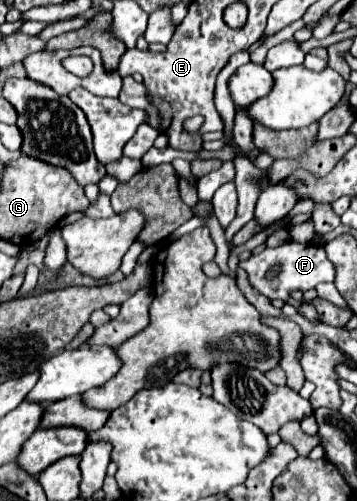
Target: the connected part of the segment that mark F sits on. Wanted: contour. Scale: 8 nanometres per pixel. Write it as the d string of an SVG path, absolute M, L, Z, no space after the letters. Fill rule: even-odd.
M288 241L288 243L284 243L276 249L266 247L262 253L252 255L248 261L240 261L240 267L248 273L250 283L260 293L264 293L268 299L282 299L282 301L288 301L290 293L296 291L296 289L298 291L308 291L308 289L314 289L320 283L330 283L334 279L334 265L328 261L324 247L318 247L314 243L302 245L302 243ZM276 263L282 265L280 275L276 279L266 279L266 271Z

